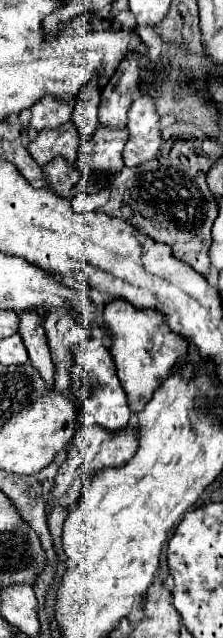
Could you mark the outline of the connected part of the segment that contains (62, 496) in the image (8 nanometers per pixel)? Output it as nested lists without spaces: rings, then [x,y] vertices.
[[[97,425],[79,427],[77,433],[73,435],[69,451],[67,451],[67,459],[59,467],[59,471],[55,475],[55,483],[49,491],[47,513],[51,513],[53,507],[67,507],[67,509],[73,507],[79,501],[85,487],[89,485],[89,479],[93,477],[93,473],[101,471],[103,467],[123,467],[133,457],[135,449],[137,449],[135,429],[125,429],[125,433],[117,433],[117,437],[113,437],[113,433],[107,435],[103,429],[97,429]]]

